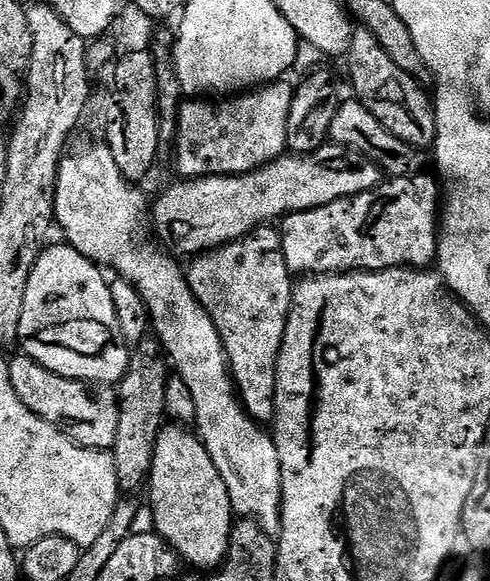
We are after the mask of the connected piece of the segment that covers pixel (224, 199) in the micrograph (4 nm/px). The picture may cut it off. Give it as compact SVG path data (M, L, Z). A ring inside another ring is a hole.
M326 143L310 153L286 152L250 173L177 179L170 189L162 191L158 201L152 202L151 225L156 240L166 250L177 255L200 255L230 241L238 241L252 229L276 222L287 213L307 211L344 197L369 193L382 180L381 166L367 155L351 147Z

